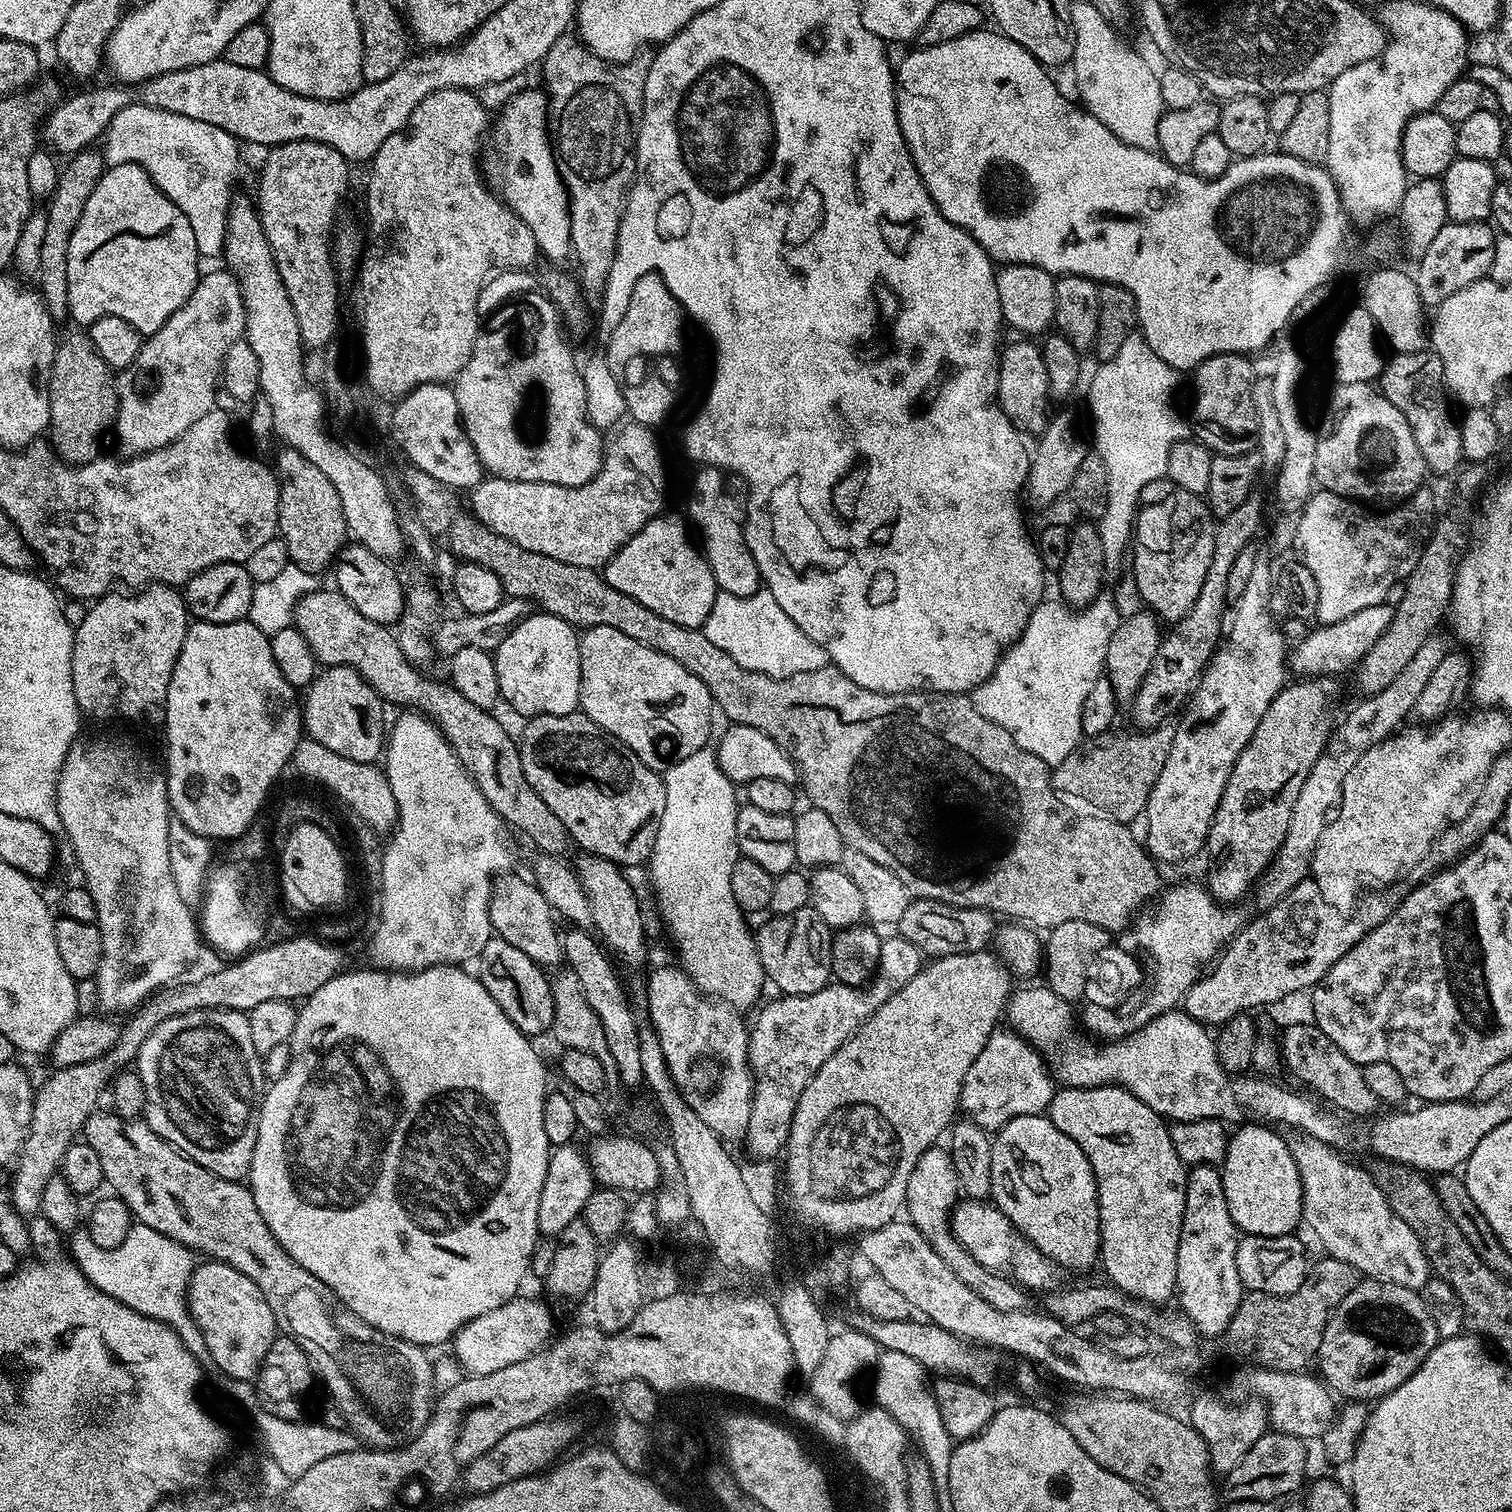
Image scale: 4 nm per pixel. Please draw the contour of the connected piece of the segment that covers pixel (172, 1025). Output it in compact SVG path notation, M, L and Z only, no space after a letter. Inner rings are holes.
M220 1008L200 1009L197 1012L171 1017L158 1025L157 1029L146 1038L146 1042L142 1044L141 1050L136 1056L134 1068L140 1073L142 1086L146 1086L146 1106L143 1119L154 1130L154 1134L158 1134L163 1140L170 1142L183 1156L188 1156L194 1162L198 1162L198 1166L210 1170L216 1176L240 1182L251 1173L258 1122L260 1121L260 1102L266 1091L266 1081L264 1061L254 1050L254 1041L250 1038L250 1022L244 1012Z

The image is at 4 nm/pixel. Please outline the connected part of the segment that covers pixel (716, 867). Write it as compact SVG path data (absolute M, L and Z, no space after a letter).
M712 746L694 750L694 754L690 754L690 758L682 758L682 762L663 769L662 775L666 786L666 810L662 810L662 822L658 826L658 834L654 838L652 856L646 865L647 875L650 877L650 888L656 891L656 908L660 911L660 916L664 919L664 924L668 927L668 932L672 935L677 950L680 951L679 967L684 969L685 974L696 983L697 988L709 996L724 1000L737 1010L745 1010L744 1008L750 1007L759 998L760 991L763 990L764 984L766 985L766 977L760 955L756 949L756 938L753 929L748 929L748 924L744 921L747 920L746 913L740 909L738 902L734 902L734 890L730 890L730 873L734 871L734 862L741 859L740 847L736 845L737 785L733 784L730 778L726 778L726 774L722 774L722 766L718 766L716 750Z

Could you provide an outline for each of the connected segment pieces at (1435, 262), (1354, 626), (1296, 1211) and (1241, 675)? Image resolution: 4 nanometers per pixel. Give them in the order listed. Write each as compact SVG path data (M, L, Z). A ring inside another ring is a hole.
M1479 220L1457 224L1447 222L1440 228L1426 252L1418 259L1418 268L1414 271L1417 292L1423 305L1434 308L1463 286L1485 279L1494 260L1495 237L1493 227Z
M1388 602L1378 606L1363 607L1350 618L1340 622L1317 625L1313 627L1298 643L1293 645L1293 652L1288 656L1289 671L1298 678L1315 678L1317 676L1340 676L1342 672L1357 667L1370 647L1389 628L1393 621L1395 607Z
M1248 1122L1243 1126L1237 1127L1235 1129L1236 1132L1233 1131L1231 1133L1228 1142L1228 1149L1224 1155L1220 1177L1222 1178L1222 1186L1224 1187L1224 1193L1226 1194L1226 1206L1230 1206L1230 1218L1234 1218L1237 1229L1244 1234L1260 1236L1292 1234L1297 1231L1295 1228L1298 1226L1301 1227L1302 1224L1302 1217L1304 1215L1304 1203L1302 1202L1302 1178L1298 1174L1298 1166L1294 1162L1294 1154L1288 1148L1288 1140L1285 1139L1285 1137L1280 1137L1276 1132L1271 1132L1271 1130L1276 1131L1260 1122Z
M1267 551L1256 553L1254 571L1250 574L1250 582L1246 590L1242 590L1240 599L1235 601L1236 613L1231 613L1230 623L1222 643L1212 653L1208 667L1200 674L1198 683L1190 693L1190 704L1196 709L1188 716L1188 721L1176 728L1173 746L1169 757L1162 766L1153 788L1149 792L1148 803L1142 816L1148 819L1148 833L1142 836L1142 843L1148 855L1157 862L1165 860L1168 864L1176 864L1187 856L1195 854L1199 848L1205 847L1208 831L1216 813L1222 794L1226 790L1226 782L1230 778L1230 770L1235 764L1238 754L1250 742L1254 730L1258 730L1258 722L1262 722L1262 714L1270 706L1270 702L1284 689L1286 683L1286 641L1281 632L1277 617L1272 617L1272 608L1268 605L1268 595L1274 592L1274 576L1272 580L1272 564Z

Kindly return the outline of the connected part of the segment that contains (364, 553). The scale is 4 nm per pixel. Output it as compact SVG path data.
M352 542L340 549L340 555L334 560L335 568L335 587L351 602L354 610L358 610L358 614L366 614L370 622L378 622L385 626L396 626L392 624L399 622L400 615L402 620L406 612L404 584L389 561L378 558L378 554L366 550L366 546Z

